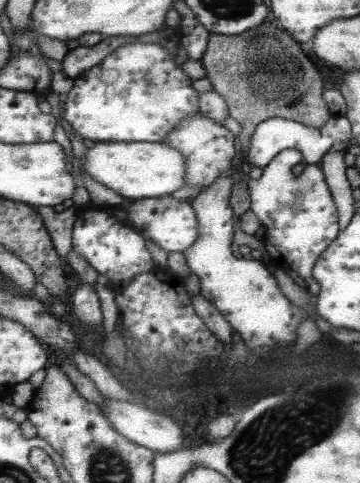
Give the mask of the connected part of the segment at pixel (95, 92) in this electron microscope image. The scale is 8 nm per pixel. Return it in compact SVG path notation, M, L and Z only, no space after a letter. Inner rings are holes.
M130 43L76 77L64 107L64 121L92 143L160 143L182 119L198 111L198 99L188 75L174 67L170 55L160 45Z

